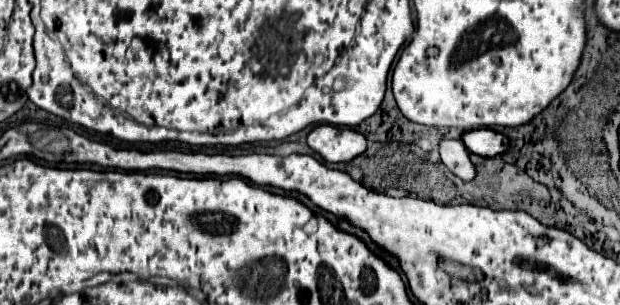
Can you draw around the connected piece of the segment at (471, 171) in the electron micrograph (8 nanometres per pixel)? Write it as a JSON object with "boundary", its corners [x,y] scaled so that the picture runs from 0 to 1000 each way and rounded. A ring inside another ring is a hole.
{"boundary":[[[742,456],[710,462],[710,515],[713,515],[713,534],[745,593],[768,587],[768,541],[758,528],[748,489],[748,469]]]}

